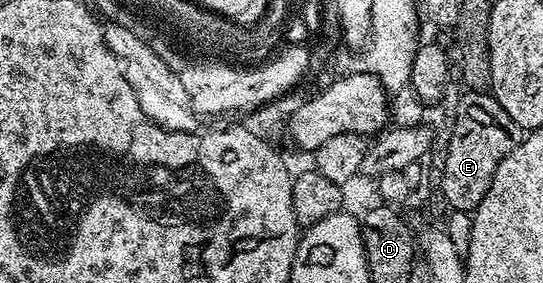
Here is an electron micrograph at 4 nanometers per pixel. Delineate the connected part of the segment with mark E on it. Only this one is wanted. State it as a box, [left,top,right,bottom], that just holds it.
[438,90,522,212]

